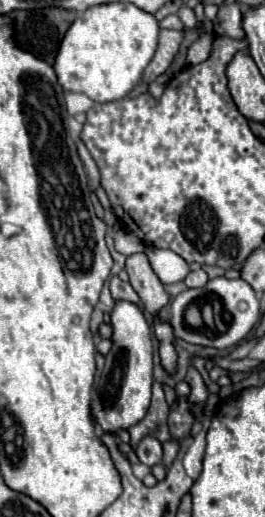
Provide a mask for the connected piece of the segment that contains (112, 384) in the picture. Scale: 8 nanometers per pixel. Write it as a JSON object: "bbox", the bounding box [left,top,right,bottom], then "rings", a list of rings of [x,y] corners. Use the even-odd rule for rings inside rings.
{"bbox":[91,300,153,432],"rings":[[[117,300],[111,312],[111,326],[113,326],[113,346],[105,356],[105,368],[99,378],[97,388],[93,390],[91,400],[91,416],[93,422],[103,432],[117,432],[127,430],[145,412],[149,410],[151,402],[151,384],[153,384],[153,344],[151,344],[151,328],[137,304]]]}

